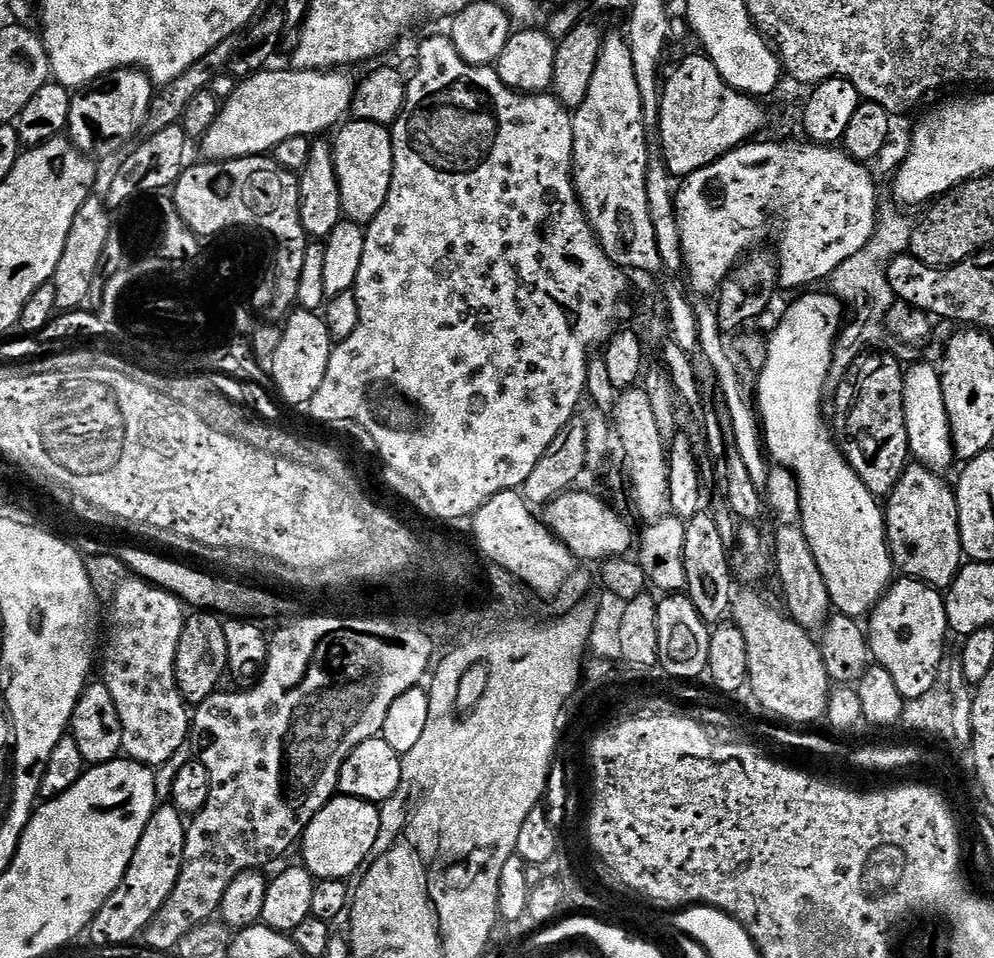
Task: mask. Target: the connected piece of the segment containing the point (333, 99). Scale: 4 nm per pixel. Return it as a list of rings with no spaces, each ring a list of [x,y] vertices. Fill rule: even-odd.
[[[272,71],[256,72],[239,81],[234,92],[221,103],[218,118],[202,141],[205,161],[263,156],[275,150],[278,142],[286,142],[286,138],[319,137],[327,128],[335,129],[349,115],[357,81],[351,80],[347,71]]]

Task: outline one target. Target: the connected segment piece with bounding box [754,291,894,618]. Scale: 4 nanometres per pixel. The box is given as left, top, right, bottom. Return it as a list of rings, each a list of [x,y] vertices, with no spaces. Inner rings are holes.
[[[809,291],[807,294],[804,294],[804,295],[809,294],[809,296],[804,296],[801,298],[801,300],[794,301],[793,304],[790,305],[788,309],[786,309],[784,312],[784,317],[782,317],[780,320],[780,325],[778,325],[777,328],[773,330],[772,341],[770,341],[768,344],[768,357],[766,357],[764,360],[764,369],[762,369],[761,372],[759,369],[758,379],[755,381],[755,384],[754,384],[755,403],[758,405],[759,422],[762,425],[763,447],[766,449],[767,455],[771,457],[773,461],[775,461],[774,459],[776,459],[775,463],[779,465],[779,467],[788,469],[789,471],[792,472],[792,474],[795,477],[796,488],[799,492],[799,503],[800,503],[800,518],[799,518],[798,525],[801,531],[804,532],[806,542],[809,543],[810,550],[813,551],[814,561],[818,564],[818,568],[822,572],[822,578],[825,579],[826,589],[828,589],[829,591],[829,598],[831,600],[831,607],[835,609],[837,613],[843,614],[845,616],[851,616],[853,618],[864,618],[864,617],[867,617],[869,613],[871,613],[872,609],[876,607],[876,603],[880,601],[881,596],[883,596],[884,593],[888,591],[889,584],[893,583],[893,580],[894,580],[894,575],[892,576],[892,572],[894,573],[892,555],[889,552],[888,539],[885,536],[885,509],[882,507],[881,501],[877,499],[877,497],[872,496],[870,494],[870,490],[866,490],[866,486],[862,482],[862,478],[858,478],[858,474],[854,474],[854,470],[846,462],[846,458],[840,452],[840,445],[836,443],[833,433],[830,431],[829,425],[826,423],[826,412],[823,412],[823,410],[820,409],[820,403],[822,403],[824,400],[824,388],[827,389],[829,387],[828,371],[830,371],[831,369],[833,348],[836,345],[837,337],[840,336],[841,331],[842,331],[842,321],[840,322],[840,308],[842,308],[842,304],[841,304],[841,301],[836,298],[836,296],[829,294],[827,291],[825,291],[825,293],[824,292],[812,292],[811,293],[811,292],[812,291]]]

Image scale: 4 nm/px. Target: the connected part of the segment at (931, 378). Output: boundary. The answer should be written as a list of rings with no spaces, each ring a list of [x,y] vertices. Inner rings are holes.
[[[935,363],[912,364],[904,368],[904,409],[911,459],[937,474],[946,473],[947,468],[954,464],[952,431],[946,414],[946,404],[942,398],[940,369]]]

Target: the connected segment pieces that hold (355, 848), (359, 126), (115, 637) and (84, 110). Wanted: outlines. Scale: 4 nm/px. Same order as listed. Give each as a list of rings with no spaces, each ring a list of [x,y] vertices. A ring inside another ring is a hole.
[[[337,794],[326,806],[322,806],[322,810],[318,810],[316,817],[305,828],[302,864],[317,881],[347,881],[348,876],[355,877],[365,867],[366,861],[377,851],[380,843],[380,808],[358,797]]]
[[[352,118],[336,134],[332,153],[338,174],[340,211],[355,224],[367,226],[376,217],[378,210],[382,210],[390,194],[390,182],[394,170],[392,133],[385,125]]]
[[[127,578],[122,582],[117,587],[116,592],[111,595],[110,603],[112,603],[112,609],[109,612],[107,609],[106,612],[106,639],[102,644],[102,664],[104,660],[102,682],[110,690],[110,698],[114,698],[114,706],[118,706],[118,718],[122,718],[122,742],[124,743],[122,752],[129,760],[137,760],[138,763],[149,766],[159,766],[164,764],[190,736],[190,708],[185,703],[183,694],[179,692],[178,682],[175,678],[175,654],[178,653],[179,638],[182,637],[186,623],[186,608],[185,605],[181,604],[178,597],[171,596],[166,590],[155,588],[152,584],[148,584],[139,578]]]
[[[119,68],[99,76],[87,88],[79,89],[73,95],[66,129],[72,145],[89,158],[123,153],[133,143],[131,140],[141,135],[153,95],[152,79],[139,68]]]

